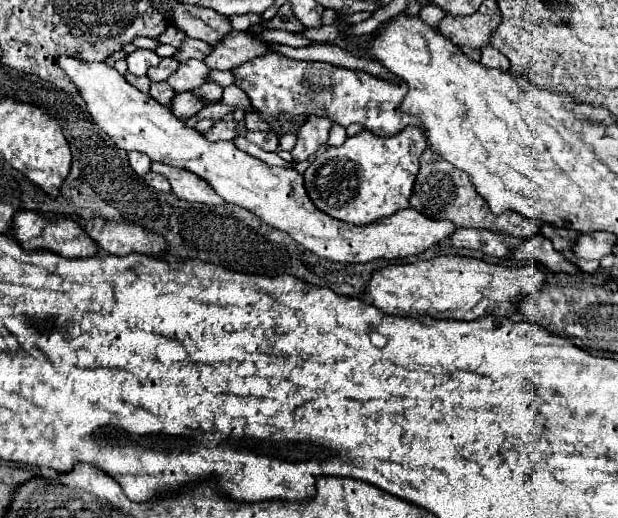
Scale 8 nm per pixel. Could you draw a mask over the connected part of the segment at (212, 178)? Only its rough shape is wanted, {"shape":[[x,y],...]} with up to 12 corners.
{"shape":[[107,63],[59,67],[123,151],[189,169],[339,263],[417,255],[455,225],[319,211],[295,169],[207,141]]}

